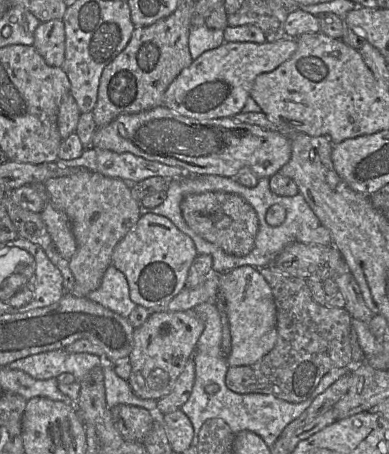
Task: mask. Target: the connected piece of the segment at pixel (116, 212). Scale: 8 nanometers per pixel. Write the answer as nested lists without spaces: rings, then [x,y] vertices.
[[[88,169],[77,170],[68,176],[50,178],[43,189],[48,202],[64,212],[70,220],[76,239],[76,252],[69,259],[69,268],[75,279],[73,294],[86,297],[100,286],[106,269],[112,264],[115,246],[141,217],[141,205],[132,196],[129,183]]]

